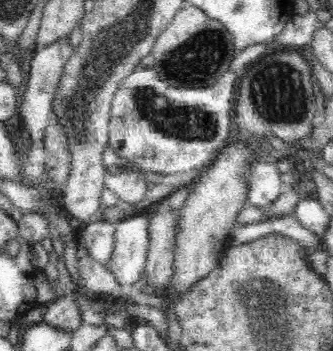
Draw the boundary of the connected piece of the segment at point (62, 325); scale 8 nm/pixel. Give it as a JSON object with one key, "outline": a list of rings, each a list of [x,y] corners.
{"outline":[[[72,293],[60,295],[44,306],[44,309],[43,322],[57,331],[73,334],[83,324],[82,312]]]}

